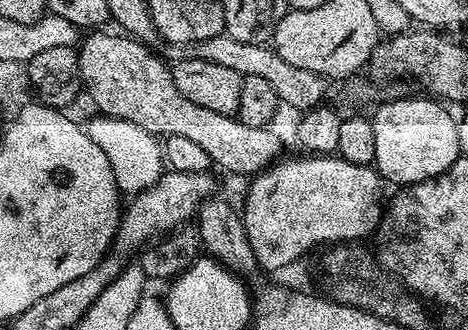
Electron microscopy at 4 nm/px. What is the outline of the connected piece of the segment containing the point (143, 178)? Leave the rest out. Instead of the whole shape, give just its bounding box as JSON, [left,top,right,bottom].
[84,114,166,196]

